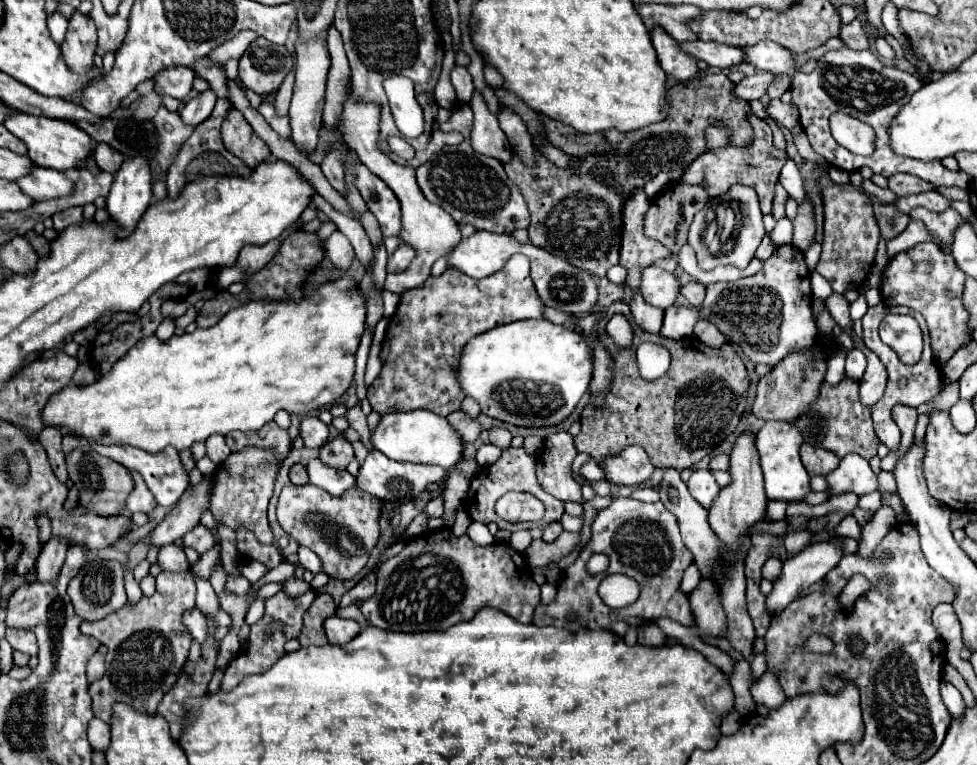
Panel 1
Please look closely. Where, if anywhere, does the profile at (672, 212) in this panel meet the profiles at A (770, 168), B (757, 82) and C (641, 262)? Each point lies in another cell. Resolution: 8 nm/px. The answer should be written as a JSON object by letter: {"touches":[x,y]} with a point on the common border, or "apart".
{"A":{"touches":[697,185]},"B":"apart","C":{"touches":[648,235]}}

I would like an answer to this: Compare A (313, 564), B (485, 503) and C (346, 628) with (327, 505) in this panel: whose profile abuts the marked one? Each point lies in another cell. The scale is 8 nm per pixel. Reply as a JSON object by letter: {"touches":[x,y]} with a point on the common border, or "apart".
{"A":{"touches":[315,553]},"B":"apart","C":"apart"}

